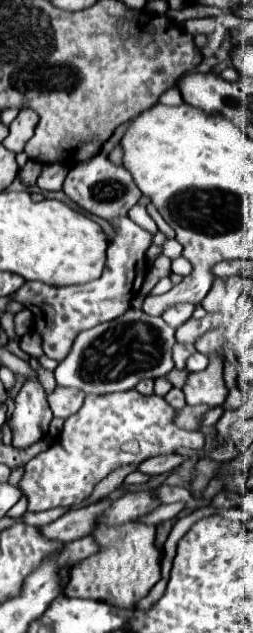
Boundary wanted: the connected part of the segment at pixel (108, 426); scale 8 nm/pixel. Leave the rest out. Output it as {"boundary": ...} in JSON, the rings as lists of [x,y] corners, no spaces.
{"boundary":[[[126,390],[126,392],[114,392],[114,394],[88,394],[84,400],[84,406],[70,416],[64,422],[64,430],[56,442],[44,452],[40,452],[36,458],[32,458],[26,464],[26,472],[22,476],[22,490],[28,496],[28,512],[40,512],[40,510],[50,510],[56,506],[74,506],[86,500],[94,486],[106,478],[112,470],[132,464],[132,462],[142,462],[160,454],[172,454],[180,448],[190,448],[198,450],[204,446],[204,434],[202,432],[186,432],[180,428],[174,428],[172,424],[174,418],[174,408],[160,396],[144,396],[138,394],[138,390]]]}

